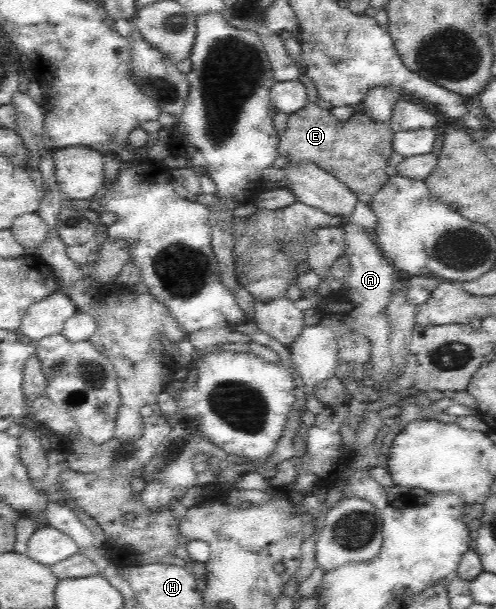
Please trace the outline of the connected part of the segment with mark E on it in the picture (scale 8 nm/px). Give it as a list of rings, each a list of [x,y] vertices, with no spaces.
[[[307,103],[305,107],[299,109],[296,113],[288,115],[287,128],[280,136],[278,145],[279,155],[286,157],[289,162],[308,161],[318,165],[321,169],[332,173],[345,184],[356,196],[358,201],[369,204],[371,197],[387,183],[390,178],[385,172],[387,167],[387,159],[393,153],[394,131],[391,129],[388,121],[375,122],[364,112],[355,113],[349,120],[337,120],[331,111],[321,109],[316,103]]]

